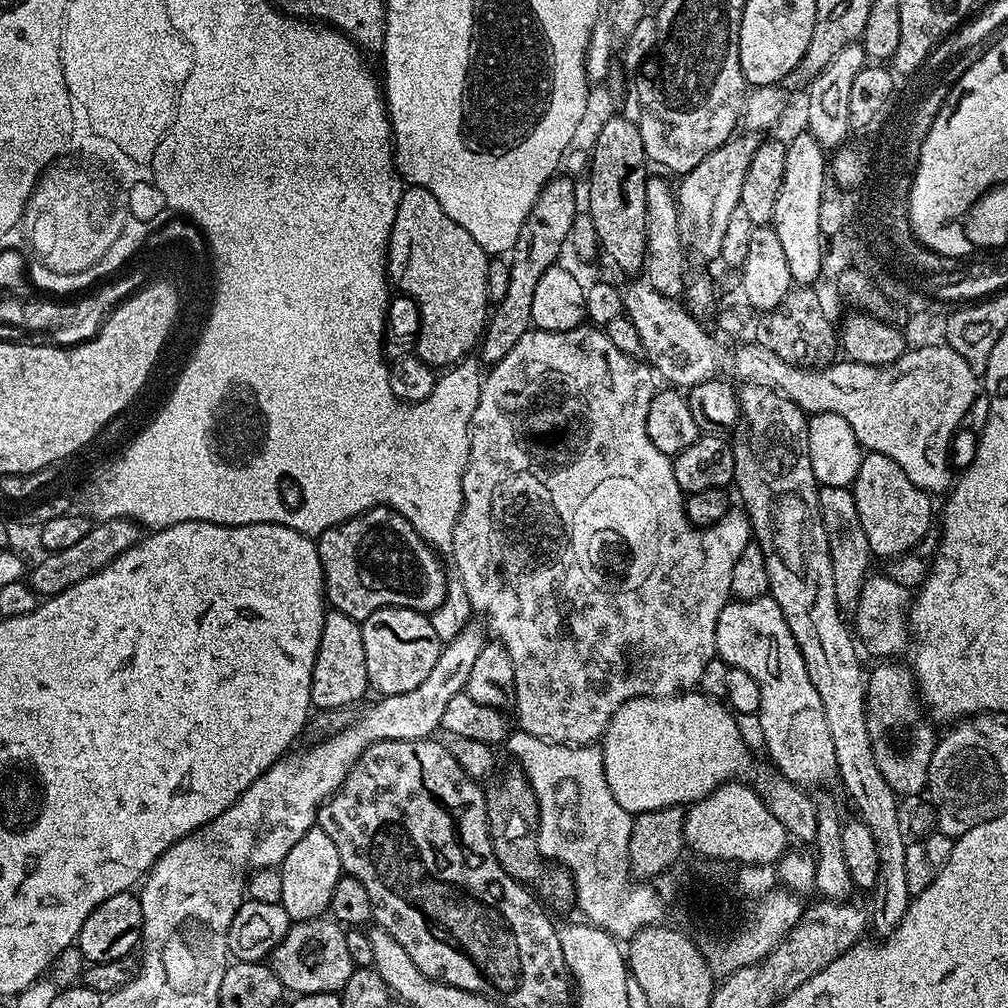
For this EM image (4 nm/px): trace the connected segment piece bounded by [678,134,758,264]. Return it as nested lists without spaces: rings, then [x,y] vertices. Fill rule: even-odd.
[[[752,134],[733,135],[718,150],[714,150],[714,154],[710,154],[706,158],[702,158],[702,162],[698,162],[698,166],[694,166],[694,170],[683,173],[684,180],[678,184],[678,207],[680,209],[680,235],[684,238],[684,246],[689,257],[692,256],[698,263],[704,264],[707,260],[720,260],[720,251],[722,250],[722,238],[726,235],[726,225],[730,223],[730,214],[734,214],[734,210],[738,206],[738,197],[742,190],[742,178],[746,178],[746,170],[750,168],[750,158],[754,158],[758,140]]]

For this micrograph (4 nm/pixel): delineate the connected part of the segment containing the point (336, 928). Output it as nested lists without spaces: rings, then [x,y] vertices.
[[[331,918],[297,920],[270,955],[274,974],[289,993],[305,996],[323,992],[339,993],[354,967],[346,947],[346,931]]]

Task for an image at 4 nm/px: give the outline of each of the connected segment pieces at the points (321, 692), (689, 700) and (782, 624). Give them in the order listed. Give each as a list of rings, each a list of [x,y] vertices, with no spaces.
[[[329,611],[324,618],[322,638],[318,642],[318,654],[314,658],[314,674],[310,694],[312,708],[350,708],[359,705],[364,695],[369,695],[366,674],[366,649],[362,646],[362,630],[359,623],[346,614]]]
[[[699,690],[681,692],[679,696],[635,696],[627,700],[612,715],[612,721],[602,737],[604,769],[606,782],[610,782],[610,794],[614,794],[622,810],[639,814],[691,806],[722,785],[744,778],[752,764],[752,756],[740,733],[739,722],[724,700],[715,700]]]
[[[771,595],[753,600],[729,599],[722,614],[718,614],[716,654],[729,668],[746,670],[758,682],[762,690],[760,732],[775,771],[797,786],[820,784],[831,776],[833,779],[837,775],[834,743],[822,699],[814,690],[814,682],[810,682],[810,674],[806,674],[802,650],[798,650],[778,602]]]

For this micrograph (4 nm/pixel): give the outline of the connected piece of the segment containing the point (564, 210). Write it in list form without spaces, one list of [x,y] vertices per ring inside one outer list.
[[[563,174],[553,176],[538,194],[526,222],[522,224],[522,234],[518,234],[518,242],[514,242],[512,247],[508,266],[510,287],[506,290],[506,298],[502,298],[502,302],[491,309],[486,331],[478,345],[479,359],[485,365],[502,362],[502,358],[514,350],[518,338],[522,338],[522,334],[533,327],[534,289],[546,270],[557,267],[559,260],[556,259],[564,244],[566,248],[569,243],[577,215],[575,186]]]

